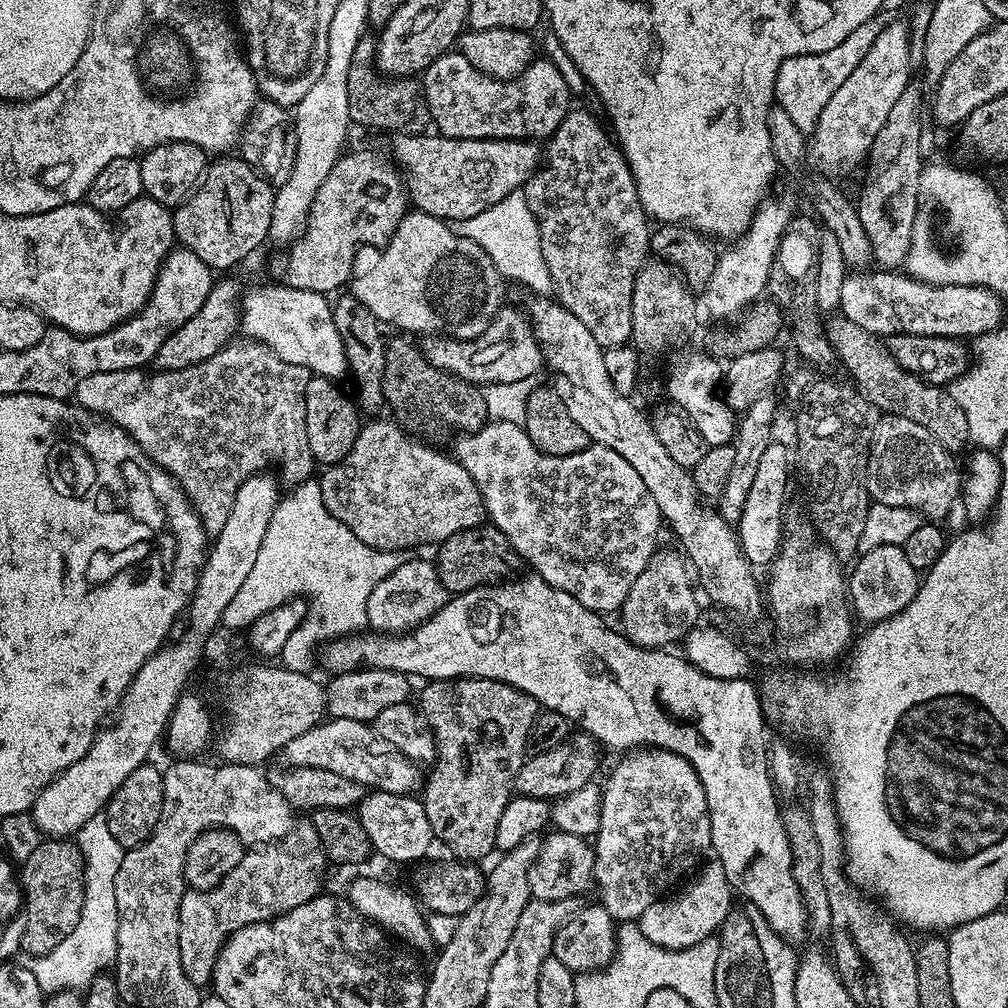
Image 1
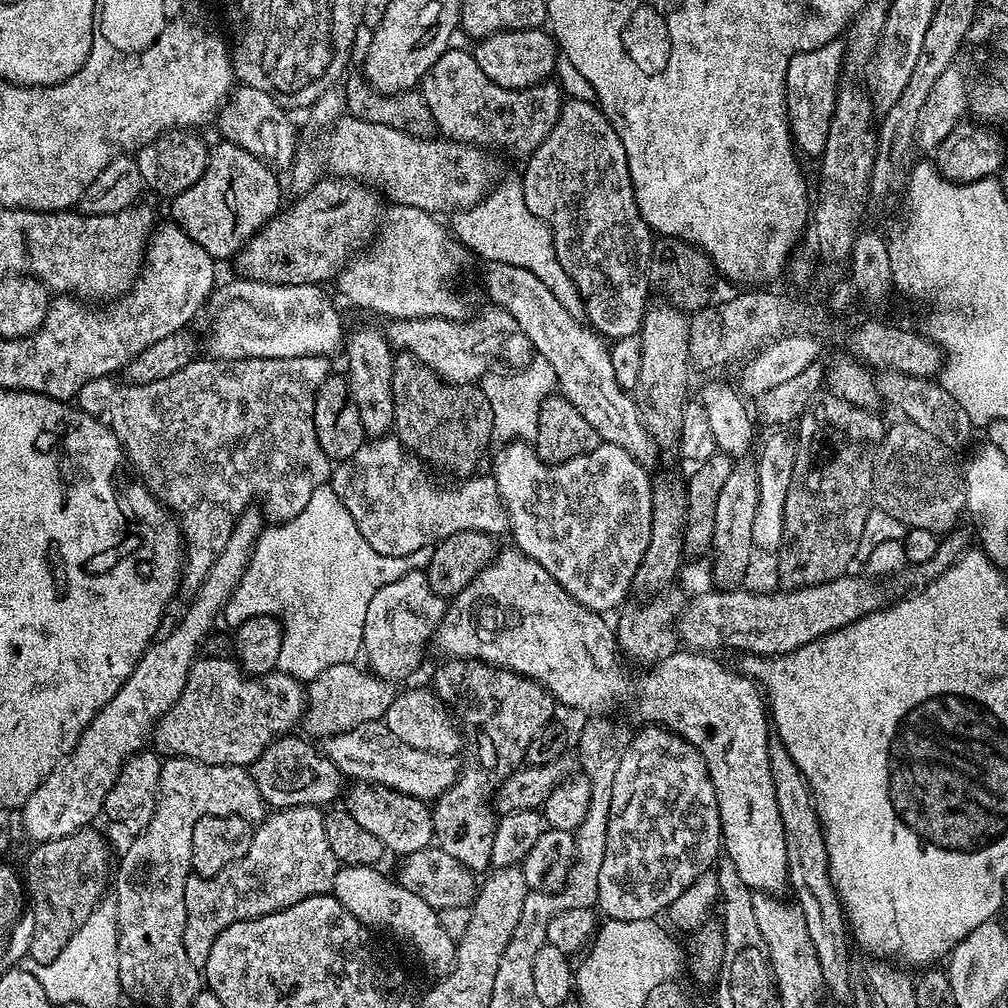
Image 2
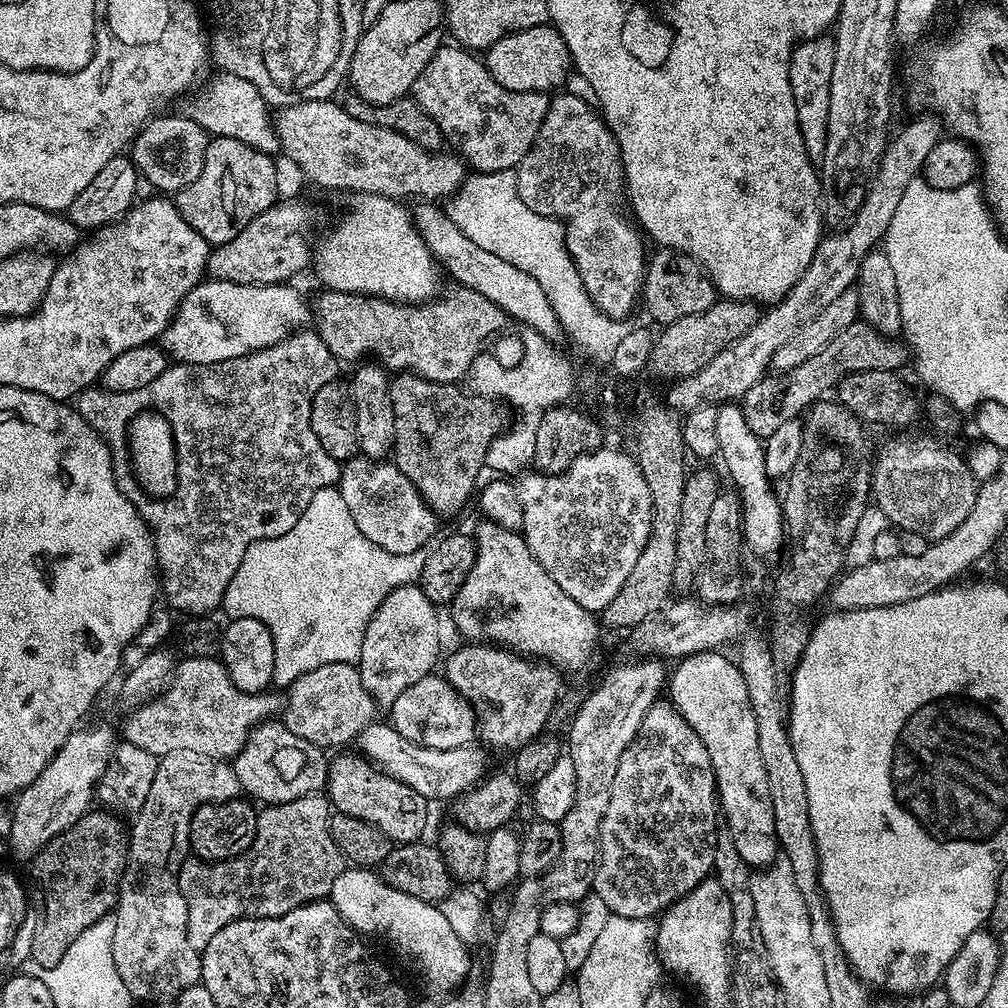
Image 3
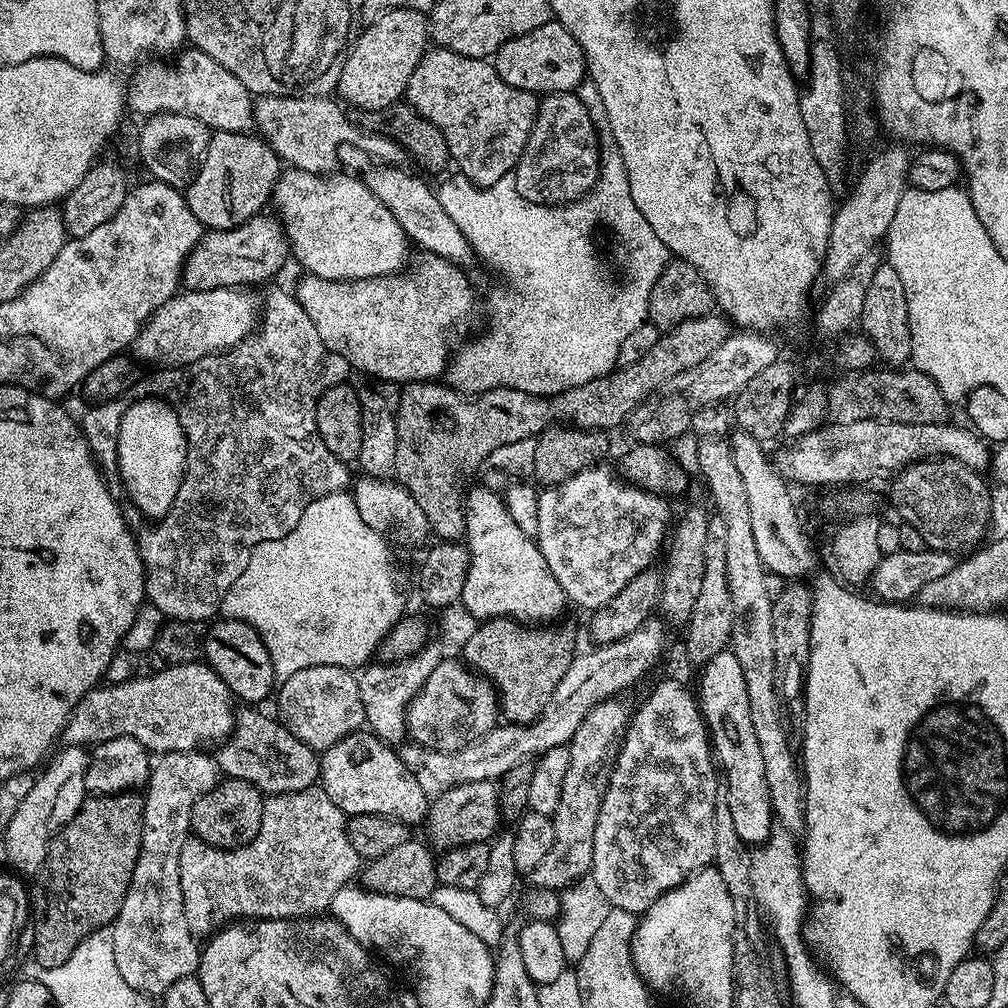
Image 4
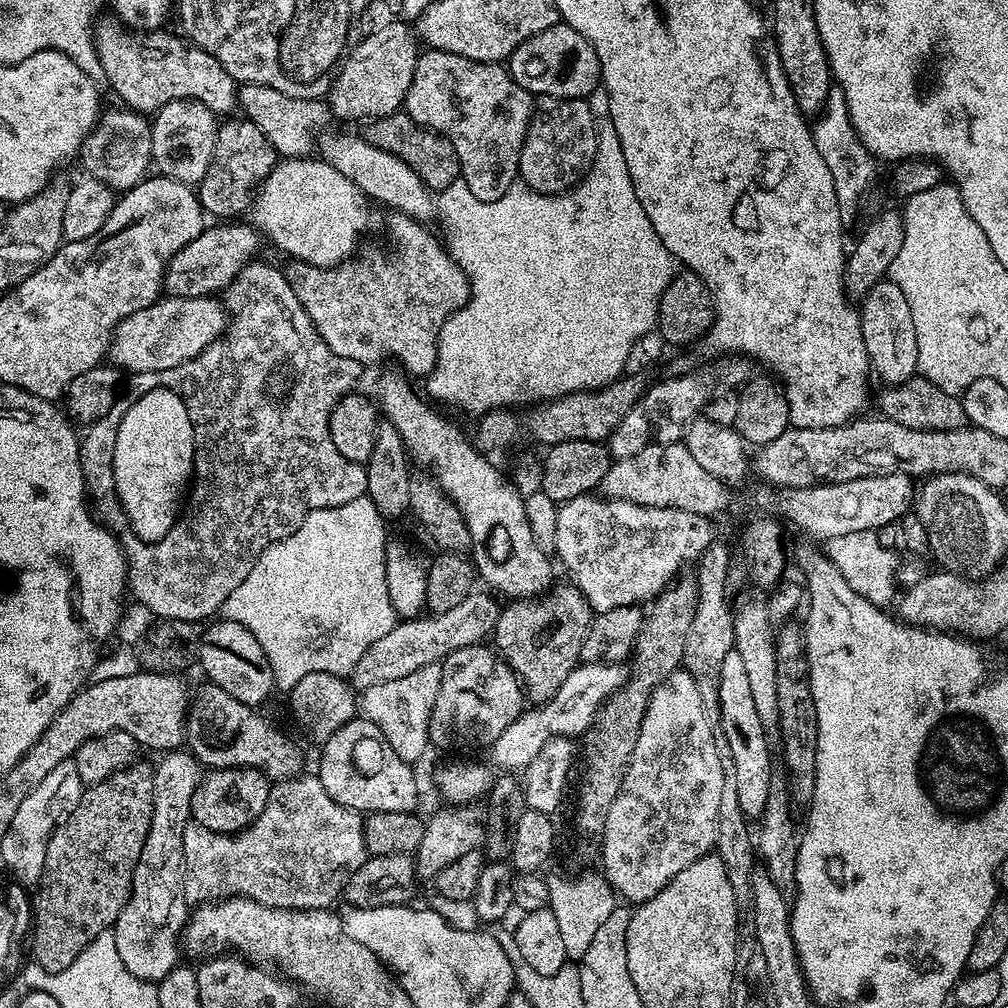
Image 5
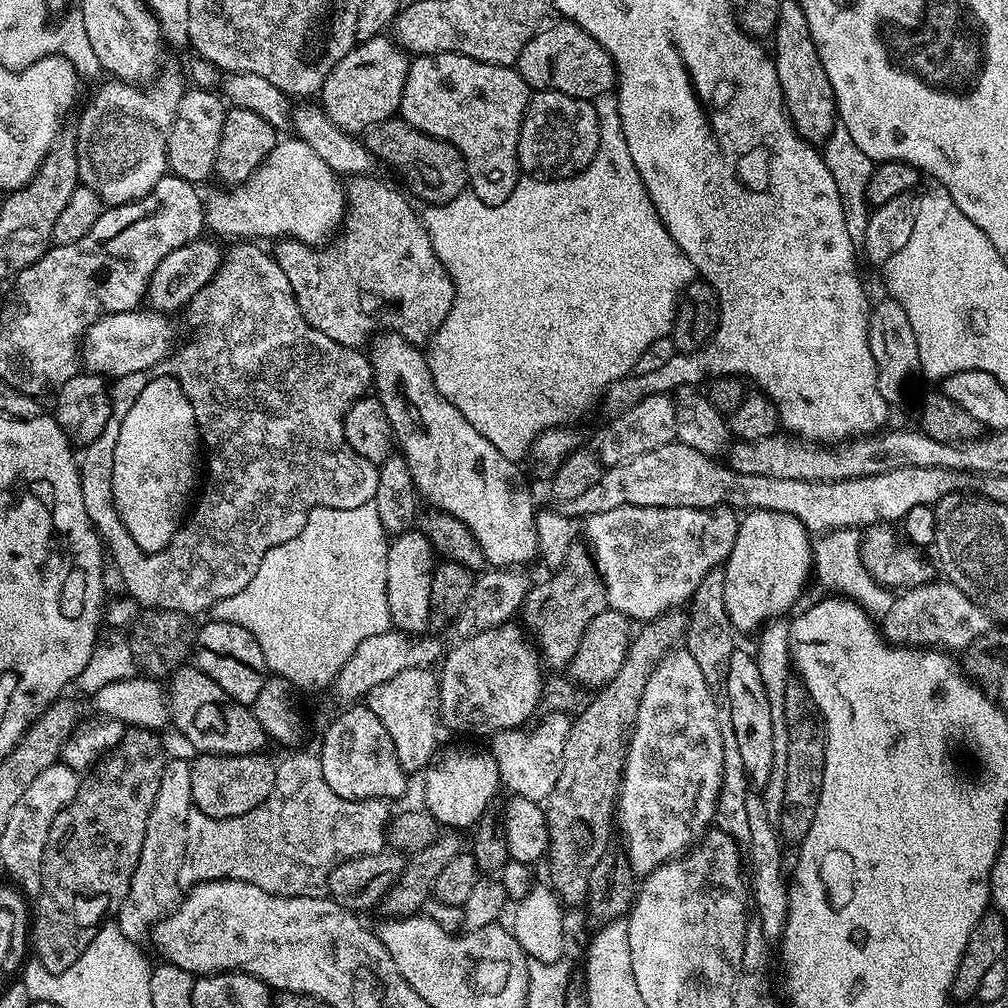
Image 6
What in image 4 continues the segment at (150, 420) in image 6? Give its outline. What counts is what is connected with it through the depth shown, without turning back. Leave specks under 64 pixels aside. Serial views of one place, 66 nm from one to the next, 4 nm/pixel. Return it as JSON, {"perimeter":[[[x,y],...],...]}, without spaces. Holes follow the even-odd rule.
{"perimeter":[[[136,398],[129,403],[118,430],[116,467],[118,480],[128,491],[132,504],[155,522],[166,515],[182,486],[184,467],[188,457],[188,439],[178,422],[175,408],[163,398]]]}

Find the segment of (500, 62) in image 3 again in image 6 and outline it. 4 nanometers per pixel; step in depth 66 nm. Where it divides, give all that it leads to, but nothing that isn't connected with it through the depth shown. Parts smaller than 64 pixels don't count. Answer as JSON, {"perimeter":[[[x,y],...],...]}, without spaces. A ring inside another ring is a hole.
{"perimeter":[[[571,22],[549,23],[522,50],[514,65],[529,89],[570,94],[595,101],[616,87],[616,64],[610,54],[586,30]]]}

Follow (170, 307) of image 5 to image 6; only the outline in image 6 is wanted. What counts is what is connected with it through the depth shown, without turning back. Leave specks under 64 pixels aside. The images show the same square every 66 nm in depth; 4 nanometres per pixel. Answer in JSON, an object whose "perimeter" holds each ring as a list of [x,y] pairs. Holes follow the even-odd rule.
{"perimeter":[[[151,310],[131,312],[111,312],[95,320],[82,337],[82,364],[87,371],[105,378],[115,378],[126,374],[151,373],[155,364],[169,359],[173,351],[172,339],[176,328],[169,317],[162,312]]]}

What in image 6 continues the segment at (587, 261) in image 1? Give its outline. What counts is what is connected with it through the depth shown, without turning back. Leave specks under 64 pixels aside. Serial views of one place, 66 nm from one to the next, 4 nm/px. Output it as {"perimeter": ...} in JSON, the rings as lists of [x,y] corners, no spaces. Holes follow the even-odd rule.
{"perimeter":[[[536,90],[528,97],[528,105],[524,111],[524,121],[520,127],[518,138],[518,158],[521,169],[537,178],[563,178],[581,172],[591,162],[598,150],[600,123],[596,113],[596,105],[591,100],[574,98],[570,94]]]}

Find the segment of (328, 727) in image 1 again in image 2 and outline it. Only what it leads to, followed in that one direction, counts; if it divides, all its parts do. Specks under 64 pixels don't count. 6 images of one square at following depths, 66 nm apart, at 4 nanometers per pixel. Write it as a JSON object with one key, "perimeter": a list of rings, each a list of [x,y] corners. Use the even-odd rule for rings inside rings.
{"perimeter":[[[379,720],[363,722],[362,725],[325,739],[322,751],[330,758],[330,762],[334,762],[334,766],[338,766],[341,776],[345,778],[353,776],[351,779],[356,782],[380,784],[425,802],[437,800],[458,775],[458,764],[453,757],[406,746],[398,734],[394,734]]]}

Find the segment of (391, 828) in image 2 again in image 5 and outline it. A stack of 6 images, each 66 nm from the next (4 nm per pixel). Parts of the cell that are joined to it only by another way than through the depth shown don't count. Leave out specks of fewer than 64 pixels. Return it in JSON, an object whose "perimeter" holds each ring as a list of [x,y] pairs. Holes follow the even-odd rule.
{"perimeter":[[[355,718],[335,730],[322,744],[318,775],[326,794],[355,812],[416,812],[420,788],[416,785],[413,765],[394,754],[390,742],[374,722]]]}

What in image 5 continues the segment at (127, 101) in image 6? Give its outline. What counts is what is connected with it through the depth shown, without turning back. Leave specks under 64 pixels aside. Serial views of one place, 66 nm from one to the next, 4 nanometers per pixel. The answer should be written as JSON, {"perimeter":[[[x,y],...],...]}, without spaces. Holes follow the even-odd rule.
{"perimeter":[[[131,110],[105,111],[84,139],[78,153],[84,172],[109,184],[114,190],[133,188],[149,175],[152,164],[152,125],[141,113]]]}

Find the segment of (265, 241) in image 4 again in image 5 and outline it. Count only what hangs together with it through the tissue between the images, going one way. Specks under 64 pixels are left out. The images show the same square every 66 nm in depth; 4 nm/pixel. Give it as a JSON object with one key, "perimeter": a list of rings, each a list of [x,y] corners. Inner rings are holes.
{"perimeter":[[[216,222],[205,227],[204,231],[194,238],[194,242],[186,242],[174,258],[170,258],[168,269],[164,272],[163,291],[169,296],[194,298],[195,296],[212,296],[223,293],[228,285],[246,265],[257,259],[260,248],[261,233],[251,223]]]}

